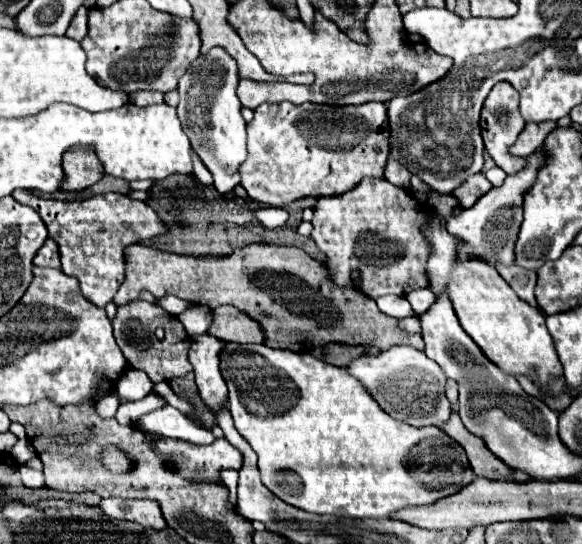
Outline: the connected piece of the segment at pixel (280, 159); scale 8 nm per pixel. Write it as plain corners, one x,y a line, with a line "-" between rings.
382,102
360,106
262,104
248,124
248,158
240,166
242,186
252,200
276,208
304,196
342,194
366,176
384,176
388,134
388,106

